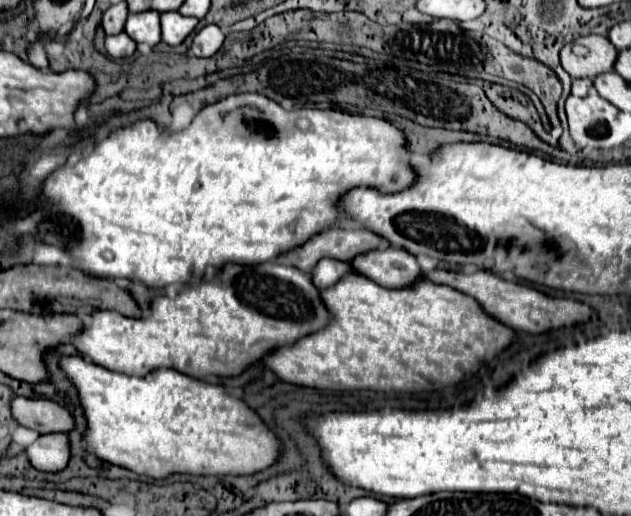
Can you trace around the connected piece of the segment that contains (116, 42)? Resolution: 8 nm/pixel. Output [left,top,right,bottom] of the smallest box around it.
[104,33,136,59]

